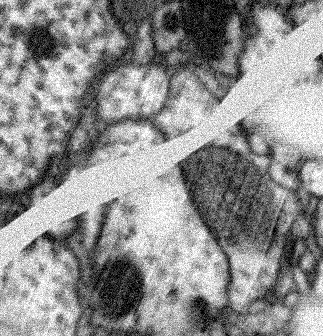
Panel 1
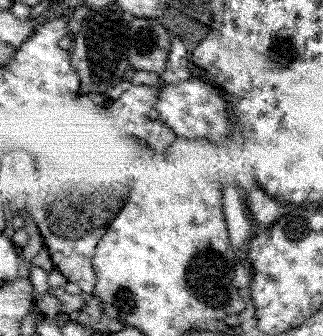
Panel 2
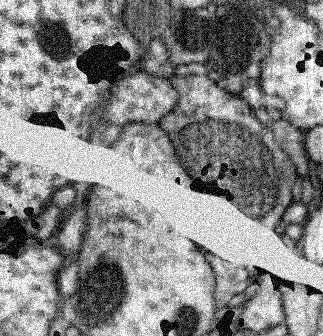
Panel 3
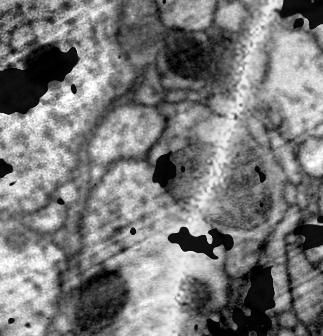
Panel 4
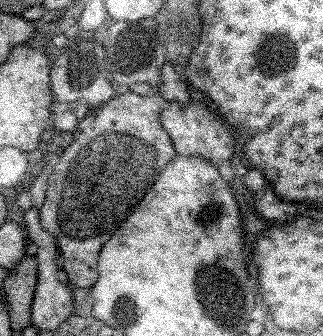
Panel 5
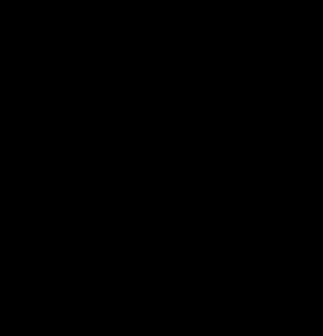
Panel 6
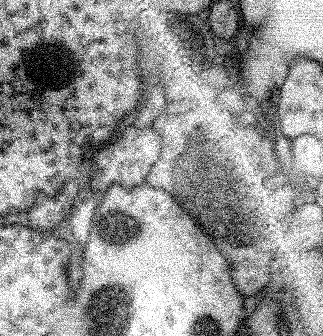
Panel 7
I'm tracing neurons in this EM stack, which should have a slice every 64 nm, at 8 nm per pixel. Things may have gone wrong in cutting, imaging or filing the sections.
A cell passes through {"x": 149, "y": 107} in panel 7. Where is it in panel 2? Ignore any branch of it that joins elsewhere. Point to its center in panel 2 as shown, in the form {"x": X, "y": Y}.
{"x": 177, "y": 70}

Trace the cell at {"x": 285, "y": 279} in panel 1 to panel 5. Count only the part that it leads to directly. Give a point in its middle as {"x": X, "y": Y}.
{"x": 19, "y": 285}

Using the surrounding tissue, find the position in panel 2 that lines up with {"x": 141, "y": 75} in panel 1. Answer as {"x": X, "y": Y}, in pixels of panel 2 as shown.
{"x": 181, "y": 85}

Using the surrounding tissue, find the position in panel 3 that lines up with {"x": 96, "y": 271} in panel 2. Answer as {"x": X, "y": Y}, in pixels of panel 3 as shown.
{"x": 210, "y": 289}

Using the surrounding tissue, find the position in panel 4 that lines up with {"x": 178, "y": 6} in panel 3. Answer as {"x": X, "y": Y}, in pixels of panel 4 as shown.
{"x": 171, "y": 26}

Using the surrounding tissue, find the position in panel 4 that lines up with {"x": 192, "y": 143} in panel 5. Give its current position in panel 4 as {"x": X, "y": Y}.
{"x": 127, "y": 153}

